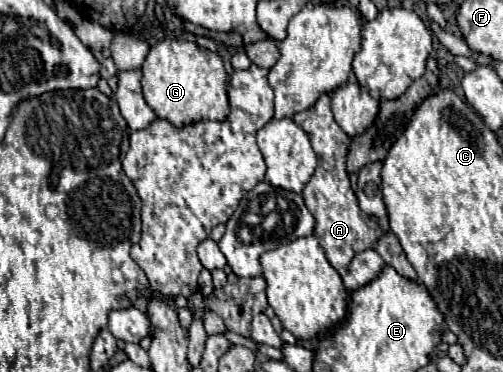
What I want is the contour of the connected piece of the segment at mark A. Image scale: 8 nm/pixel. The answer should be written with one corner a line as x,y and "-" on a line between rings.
323,94
315,106
295,114
291,120
307,132
317,154
317,168
307,186
303,188
305,206
317,220
313,234
317,236
321,248
325,250
325,256
331,262
331,266
343,276
349,270
351,258
361,250
373,248
377,238
381,238
383,230
373,218
369,218
357,206
357,198
351,190
349,176
345,172
345,150
349,146
349,136
333,120
333,114
329,110
329,96

